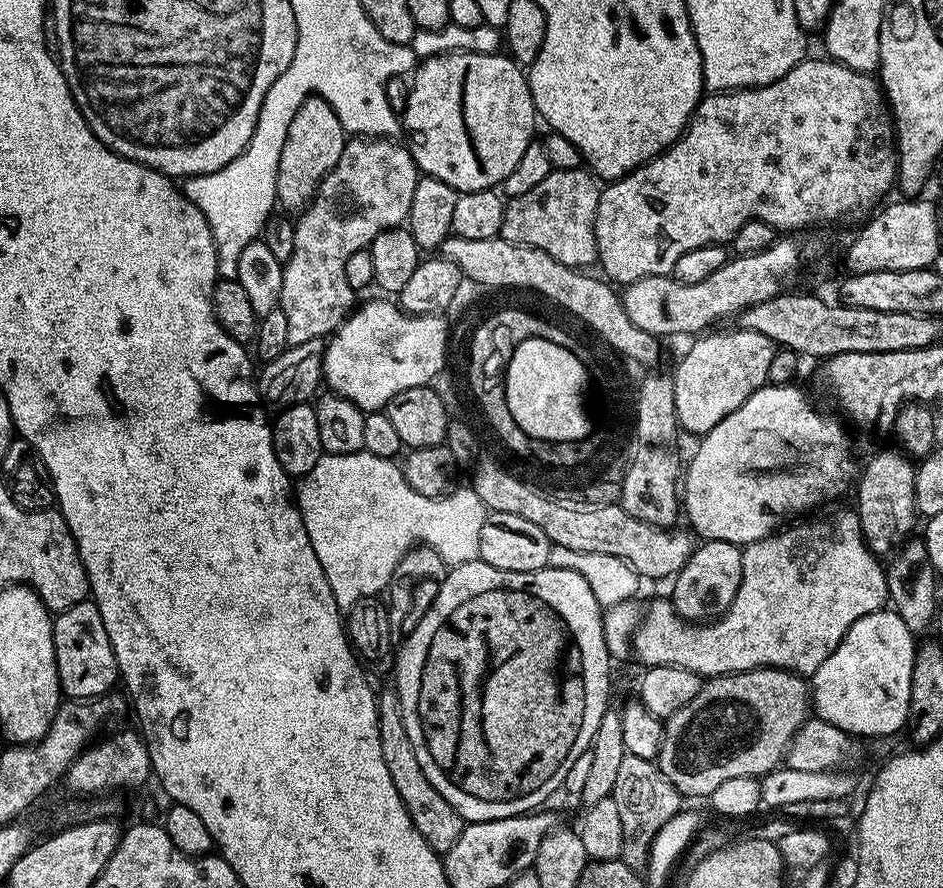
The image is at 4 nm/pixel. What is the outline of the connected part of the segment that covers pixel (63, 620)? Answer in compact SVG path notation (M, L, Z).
M91 599L78 602L64 612L59 613L52 622L52 641L58 666L60 691L65 697L73 700L95 700L113 691L112 683L117 683L116 659L110 646L110 634L106 634L106 625L102 622L102 614L98 614L98 606Z

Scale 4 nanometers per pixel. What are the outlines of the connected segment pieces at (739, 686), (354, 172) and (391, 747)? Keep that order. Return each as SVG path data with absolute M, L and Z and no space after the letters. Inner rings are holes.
M755 668L749 672L736 672L732 676L714 676L707 682L701 683L700 693L694 698L690 698L690 702L686 702L686 706L682 706L682 710L678 710L673 716L663 721L664 737L662 738L658 763L662 774L666 774L666 778L670 778L672 785L685 797L704 796L704 798L708 798L711 797L714 790L718 790L720 783L726 782L726 778L742 778L743 776L763 778L769 772L774 772L781 767L785 763L788 747L794 738L794 734L804 725L809 716L810 684L805 677L795 672L788 672L785 668Z
M352 138L345 143L342 158L334 170L324 177L316 198L299 213L295 221L294 254L290 254L282 274L282 298L280 306L286 314L290 329L290 345L311 340L324 340L348 319L357 303L357 293L346 282L346 258L367 248L382 230L399 228L408 219L410 201L414 198L414 186L418 169L414 158L403 143L392 138Z
M388 686L376 697L376 709L378 710L378 738L382 742L382 758L386 762L386 770L390 770L390 778L394 778L394 790L398 790L398 798L406 806L410 814L410 822L426 838L426 842L432 849L441 854L450 850L454 842L462 834L465 820L434 790L434 785L426 774L422 774L422 766L418 766L418 754L414 754L414 746L410 742L410 734L406 734L406 722L402 722L402 710L400 709L400 699L395 687Z

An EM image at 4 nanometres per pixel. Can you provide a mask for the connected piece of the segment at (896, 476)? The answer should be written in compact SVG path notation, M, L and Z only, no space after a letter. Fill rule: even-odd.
M895 451L880 452L865 468L863 465L855 485L854 510L860 519L864 540L877 558L891 557L913 535L912 527L918 521L914 498L917 465L903 451Z

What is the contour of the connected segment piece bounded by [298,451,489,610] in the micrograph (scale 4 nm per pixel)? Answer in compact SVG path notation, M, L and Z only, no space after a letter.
M366 451L333 456L325 454L299 484L298 503L302 522L306 526L306 534L310 534L310 546L314 546L314 554L318 554L326 582L330 582L330 590L341 610L351 608L357 600L383 593L389 587L398 565L407 557L409 548L421 544L441 550L452 548L453 565L479 557L482 526L489 512L471 486L457 487L439 498L423 496L414 490L414 486L410 486L410 482L406 482L403 467L396 460L378 458Z

